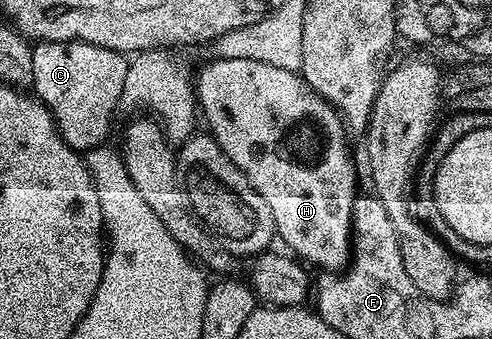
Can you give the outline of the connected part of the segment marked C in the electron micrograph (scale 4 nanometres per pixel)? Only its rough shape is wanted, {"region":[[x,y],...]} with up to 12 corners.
{"region":[[83,41],[33,46],[32,91],[58,134],[98,149],[126,55]]}

